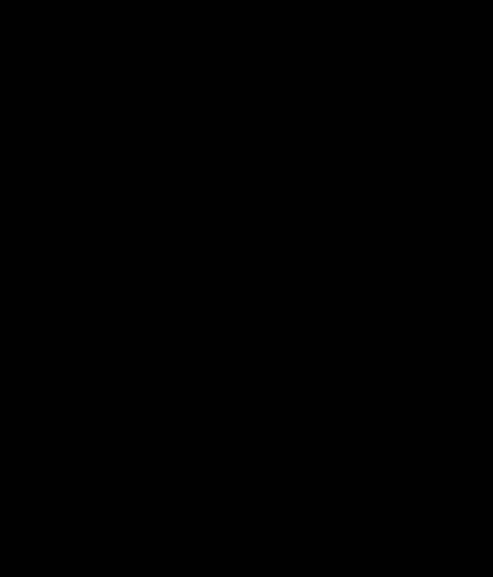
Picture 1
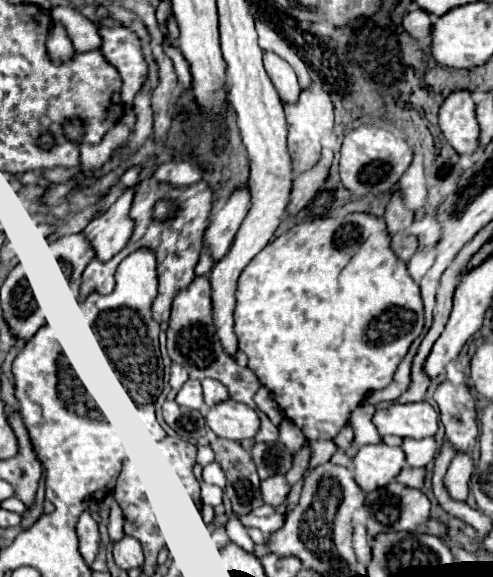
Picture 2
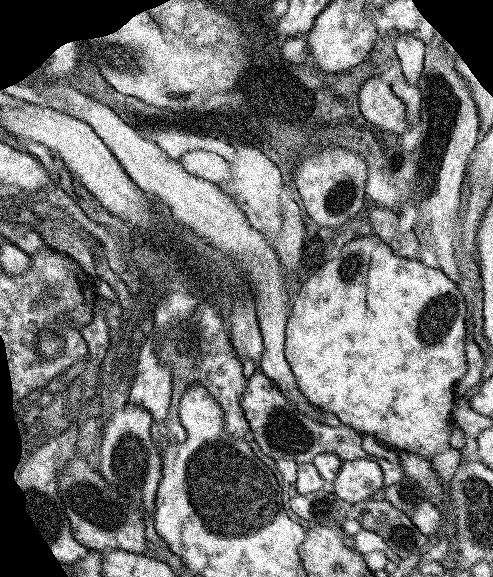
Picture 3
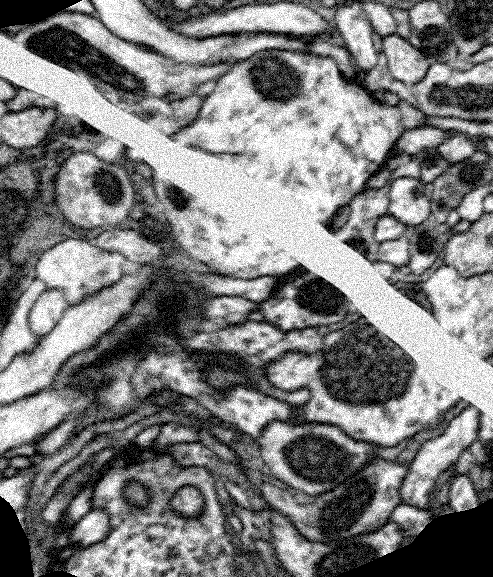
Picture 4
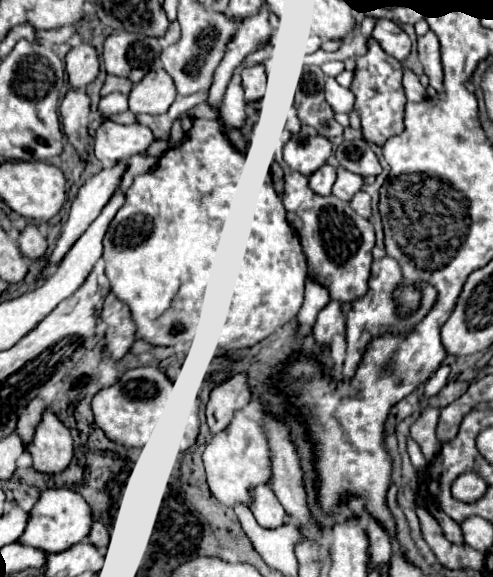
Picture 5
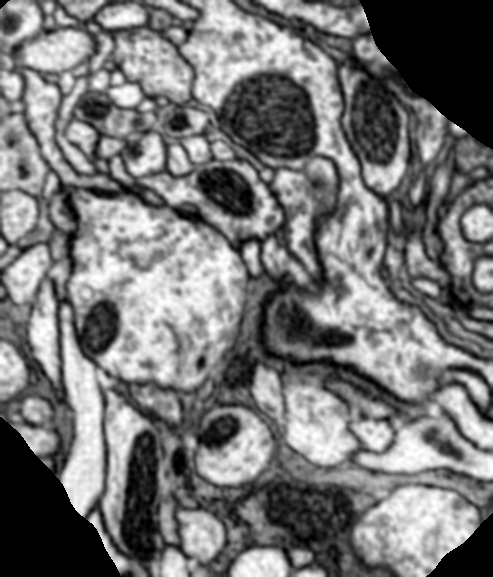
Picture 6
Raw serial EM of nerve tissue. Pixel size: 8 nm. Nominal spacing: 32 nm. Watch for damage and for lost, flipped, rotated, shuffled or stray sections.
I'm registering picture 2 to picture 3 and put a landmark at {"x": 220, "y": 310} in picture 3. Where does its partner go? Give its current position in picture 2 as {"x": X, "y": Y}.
{"x": 214, "y": 200}

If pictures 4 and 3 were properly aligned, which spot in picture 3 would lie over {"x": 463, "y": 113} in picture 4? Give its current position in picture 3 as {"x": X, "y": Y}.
{"x": 466, "y": 517}

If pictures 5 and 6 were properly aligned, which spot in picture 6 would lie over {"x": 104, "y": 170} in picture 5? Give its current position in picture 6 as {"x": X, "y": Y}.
{"x": 33, "y": 306}

